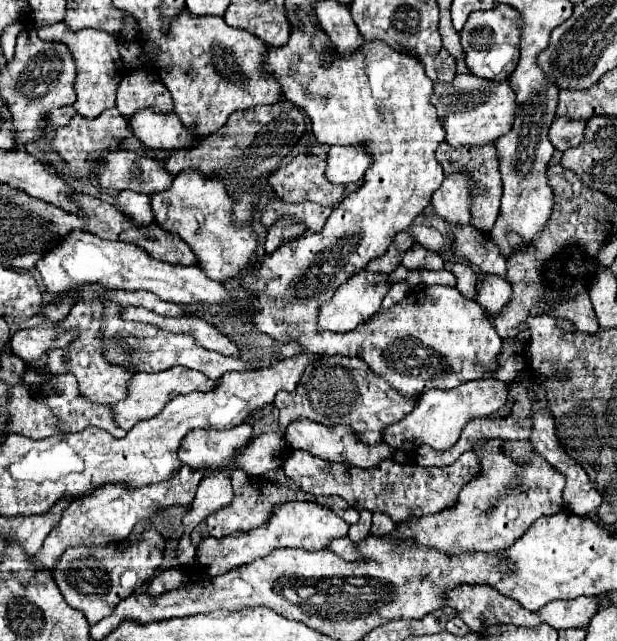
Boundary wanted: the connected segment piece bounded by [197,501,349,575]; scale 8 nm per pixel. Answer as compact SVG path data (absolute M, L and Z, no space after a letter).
M293 501L293 503L283 503L283 507L277 509L277 513L271 517L271 521L263 527L257 527L247 533L235 533L223 539L213 539L207 537L199 547L197 547L197 559L199 563L209 571L209 575L221 575L233 567L251 563L259 557L265 557L273 549L279 547L301 547L307 551L317 551L327 547L333 539L345 537L349 531L349 525L337 517L331 509L319 505L319 503L307 503L307 501Z

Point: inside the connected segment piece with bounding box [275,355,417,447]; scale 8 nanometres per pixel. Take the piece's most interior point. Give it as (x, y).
(336, 389)

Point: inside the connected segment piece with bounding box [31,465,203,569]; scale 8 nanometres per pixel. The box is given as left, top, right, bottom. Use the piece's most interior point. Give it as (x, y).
(108, 514)

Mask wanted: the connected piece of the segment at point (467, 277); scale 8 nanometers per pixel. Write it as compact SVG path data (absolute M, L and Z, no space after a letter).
M457 261L457 263L451 265L451 273L457 277L459 293L475 299L475 293L477 293L477 275L471 269L471 265L465 263L465 261Z

